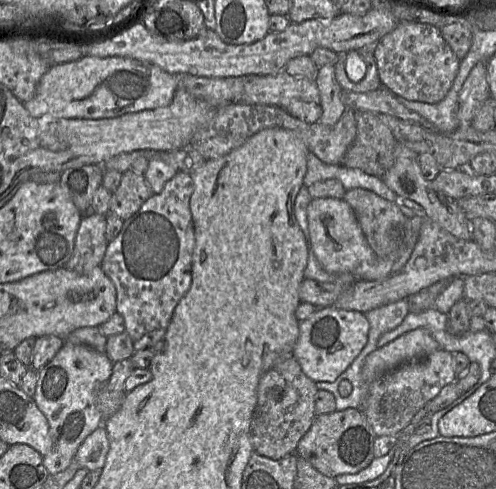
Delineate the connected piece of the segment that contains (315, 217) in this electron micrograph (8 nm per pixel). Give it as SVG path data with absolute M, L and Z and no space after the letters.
M312 199L307 209L307 222L311 246L322 269L331 275L352 274L358 280L364 280L360 279L358 276L360 273L365 273L366 269L369 269L369 267L372 267L376 263L378 256L367 242L357 221L356 215L350 205L343 199Z

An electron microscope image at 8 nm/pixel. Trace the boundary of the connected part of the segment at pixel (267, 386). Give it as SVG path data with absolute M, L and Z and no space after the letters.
M294 355L278 361L266 371L258 383L257 404L250 424L253 450L271 459L281 459L295 453L300 439L316 417L317 391L316 383L303 372Z

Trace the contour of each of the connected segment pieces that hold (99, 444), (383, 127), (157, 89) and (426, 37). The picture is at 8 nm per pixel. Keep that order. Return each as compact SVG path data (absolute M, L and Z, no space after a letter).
M103 425L94 430L79 446L74 461L89 471L102 470L109 452L109 441Z
M355 111L357 133L341 165L382 177L394 160L398 144L391 129L375 114Z
M84 56L76 61L50 66L38 82L35 95L32 99L24 102L24 106L36 118L114 118L168 106L172 102L177 88L178 80L176 76L149 62L120 56Z
M399 21L394 30L377 42L374 56L382 84L396 96L428 104L445 98L461 62L443 38L439 27L410 21Z

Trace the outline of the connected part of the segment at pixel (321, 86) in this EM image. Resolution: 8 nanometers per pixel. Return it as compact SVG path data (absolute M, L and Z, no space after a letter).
M327 64L318 68L315 80L320 93L322 115L318 121L324 125L336 124L347 110L343 101L344 90L335 76L335 65Z

